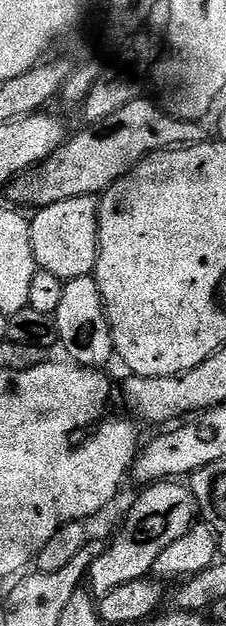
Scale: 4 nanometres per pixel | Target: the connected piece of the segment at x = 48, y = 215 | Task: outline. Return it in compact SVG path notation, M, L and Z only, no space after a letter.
M83 196L39 209L31 217L32 245L39 271L54 274L62 281L92 276L100 253L100 206L97 197Z

